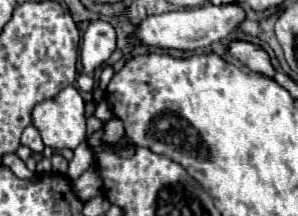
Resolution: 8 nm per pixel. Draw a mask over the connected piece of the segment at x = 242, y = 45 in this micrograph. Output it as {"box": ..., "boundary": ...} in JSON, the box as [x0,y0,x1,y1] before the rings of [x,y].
{"box":[227,39,275,77],"boundary":[[[233,39],[227,43],[227,53],[231,57],[235,57],[239,63],[247,65],[253,73],[259,73],[265,77],[275,77],[275,67],[269,59],[269,53],[259,43]]]}

